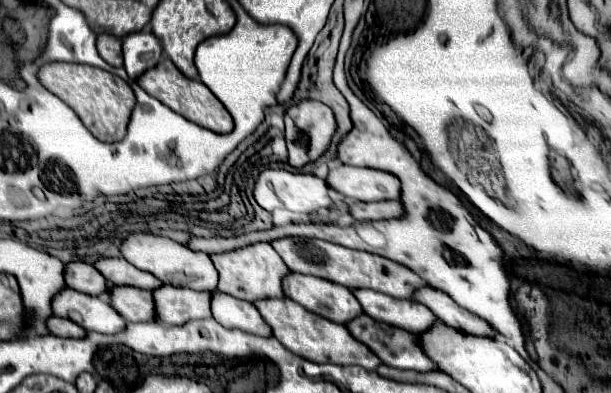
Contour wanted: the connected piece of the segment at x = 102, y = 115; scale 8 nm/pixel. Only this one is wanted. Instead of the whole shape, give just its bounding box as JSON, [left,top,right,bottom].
[39,62,135,142]

